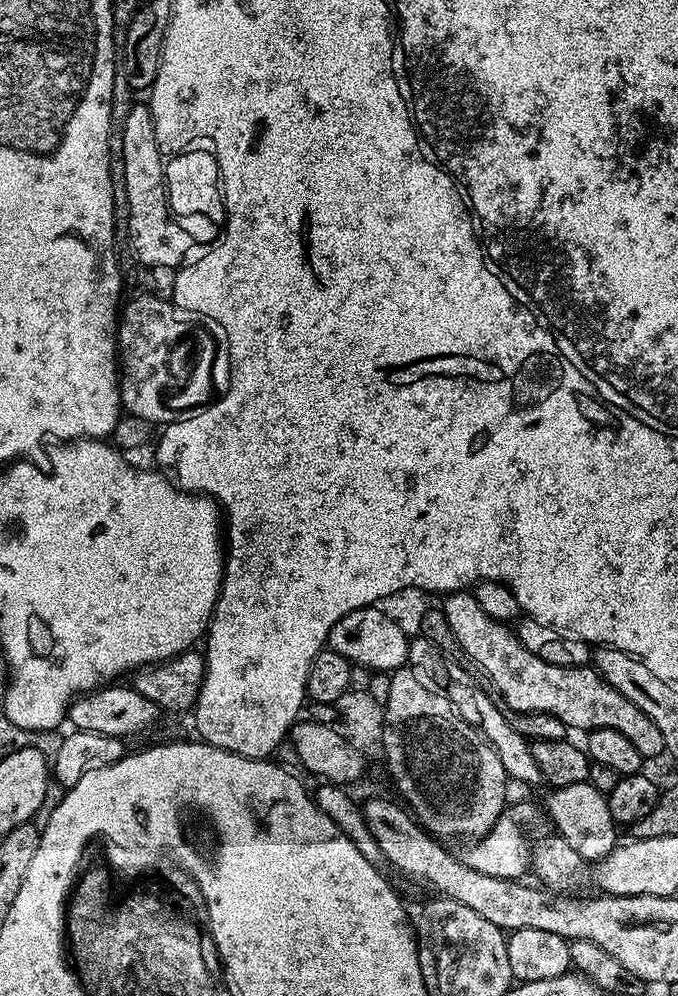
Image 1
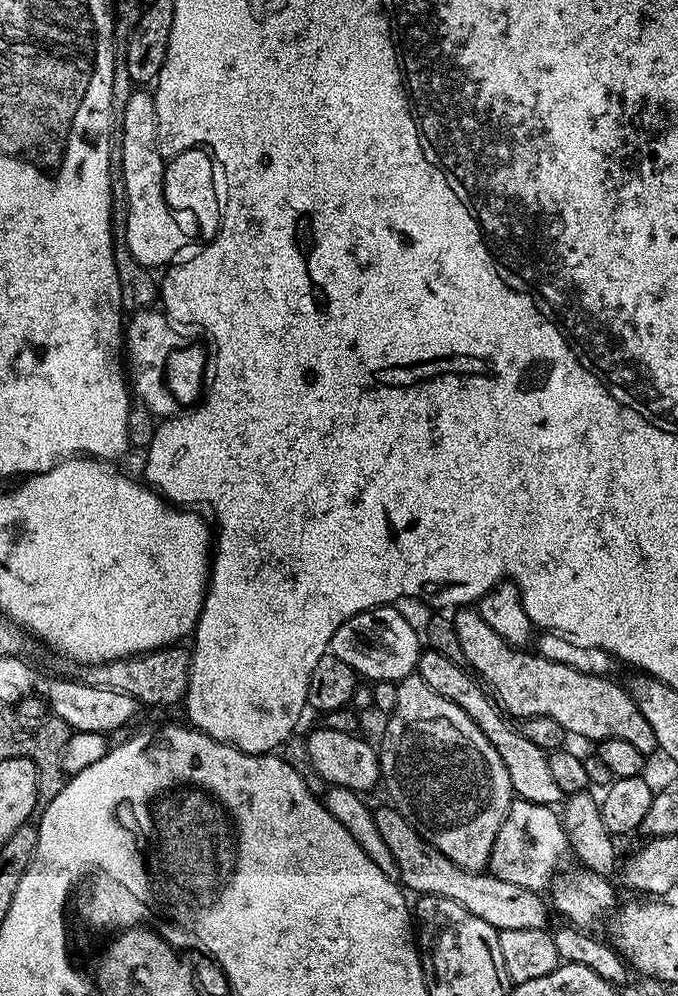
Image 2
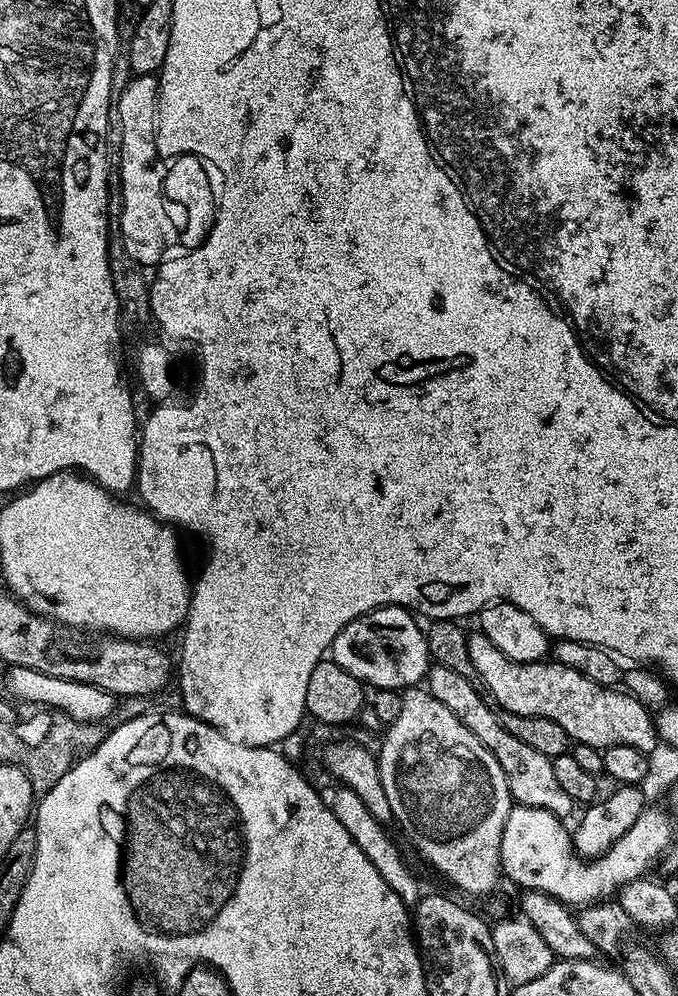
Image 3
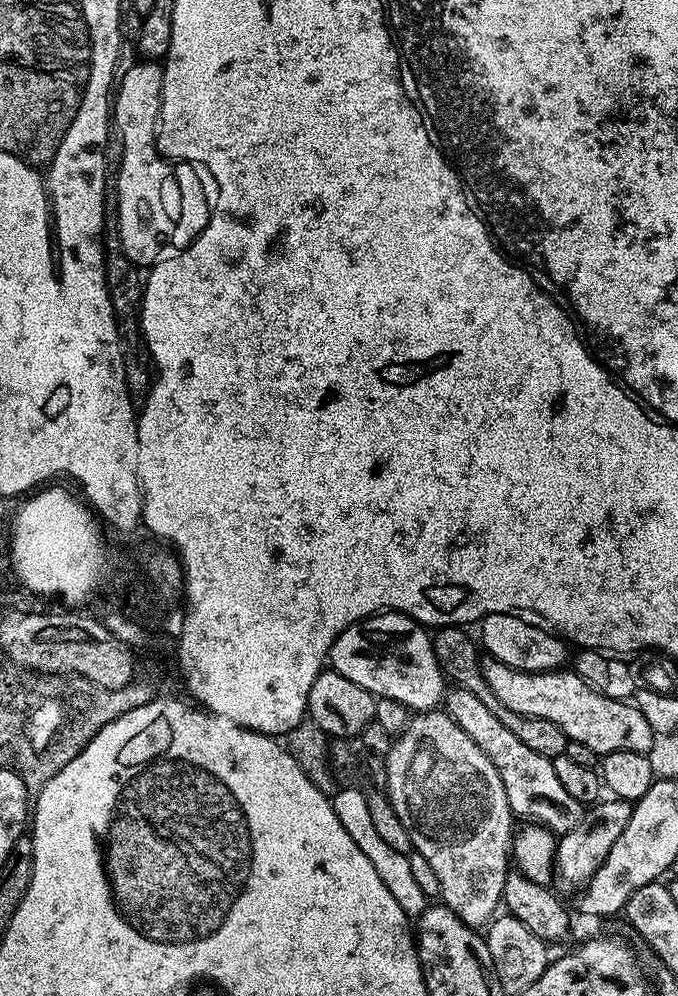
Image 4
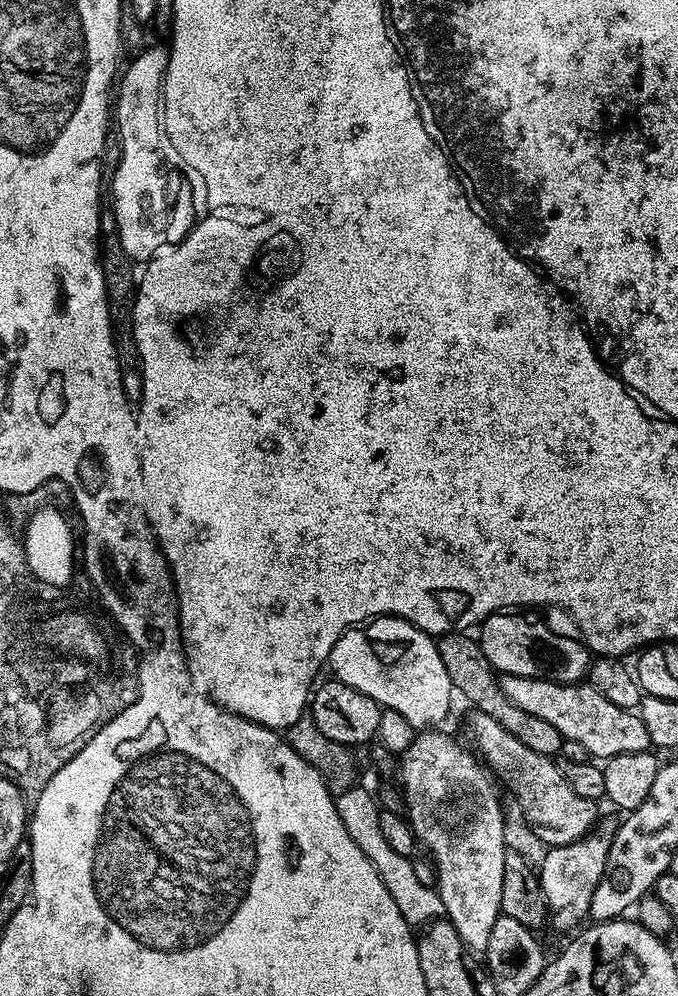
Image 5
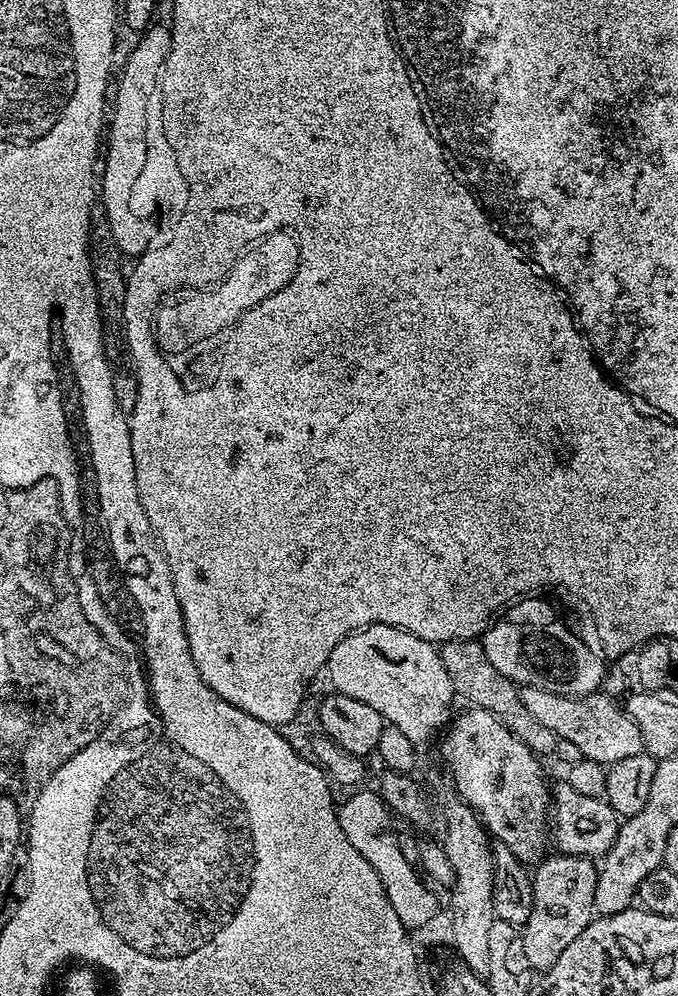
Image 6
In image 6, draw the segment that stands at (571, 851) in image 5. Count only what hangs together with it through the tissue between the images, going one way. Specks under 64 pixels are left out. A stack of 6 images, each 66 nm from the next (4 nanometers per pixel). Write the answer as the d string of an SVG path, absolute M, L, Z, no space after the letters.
M563 854L545 855L535 868L531 873L534 902L530 918L522 926L522 946L533 970L546 970L594 919L598 868L587 856Z

